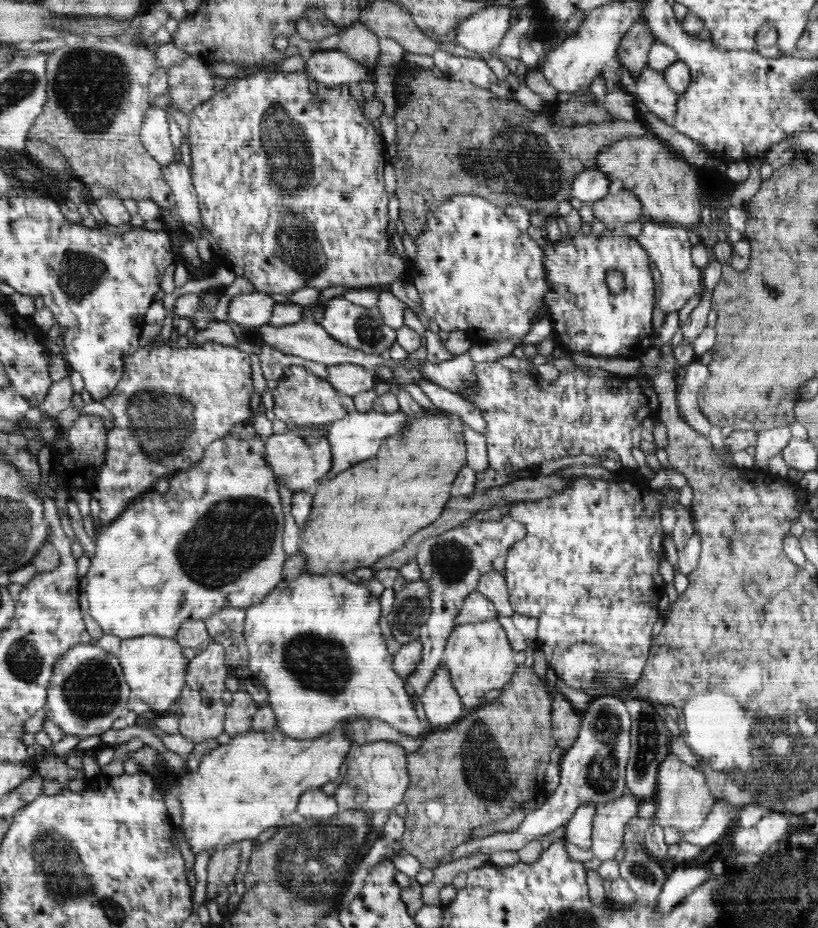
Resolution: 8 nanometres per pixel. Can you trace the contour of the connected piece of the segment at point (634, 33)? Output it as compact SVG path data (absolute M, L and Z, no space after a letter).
M645 20L636 21L622 37L621 44L616 49L615 63L623 66L632 78L637 79L647 66L647 56L654 41Z

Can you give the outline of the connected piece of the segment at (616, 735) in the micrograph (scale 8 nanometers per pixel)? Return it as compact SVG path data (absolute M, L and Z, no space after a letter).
M611 695L598 696L588 708L580 712L581 728L576 742L563 753L559 763L560 783L540 808L529 812L519 827L511 832L496 832L485 838L468 837L450 853L454 859L468 854L489 854L499 850L520 850L525 844L564 825L566 828L573 812L582 804L602 804L630 793L626 786L626 764L630 756L631 718L622 699Z

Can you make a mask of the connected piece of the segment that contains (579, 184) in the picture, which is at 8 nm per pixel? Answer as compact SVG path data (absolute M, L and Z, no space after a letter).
M586 170L576 176L571 197L594 203L609 194L611 182L611 177L600 170Z

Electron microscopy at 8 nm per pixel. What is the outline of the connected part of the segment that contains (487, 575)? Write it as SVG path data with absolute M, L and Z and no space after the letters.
M490 570L482 574L478 581L477 591L496 606L500 616L508 617L509 621L514 615L515 611L509 600L507 582L497 570Z

